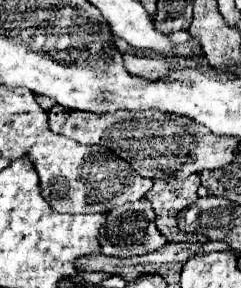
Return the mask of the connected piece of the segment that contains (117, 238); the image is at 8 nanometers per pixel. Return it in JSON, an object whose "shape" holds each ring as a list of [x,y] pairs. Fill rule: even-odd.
{"shape":[[[140,199],[122,207],[116,207],[106,213],[106,223],[100,227],[100,251],[108,255],[108,249],[124,249],[128,245],[144,245],[148,251],[166,245],[166,239],[160,235],[154,223],[154,211],[148,199]]]}

